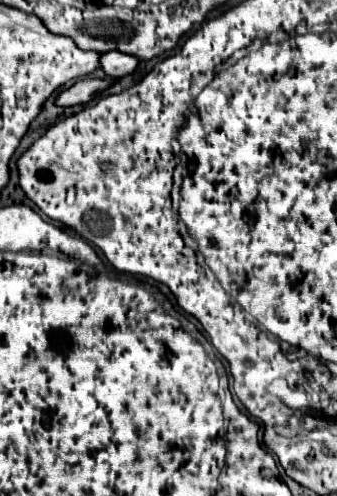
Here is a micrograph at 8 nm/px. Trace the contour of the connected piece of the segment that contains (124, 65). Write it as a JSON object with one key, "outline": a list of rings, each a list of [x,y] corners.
{"outline":[[[109,51],[101,55],[101,69],[111,77],[125,77],[133,73],[139,65],[139,59],[133,55],[125,55],[121,51]]]}

